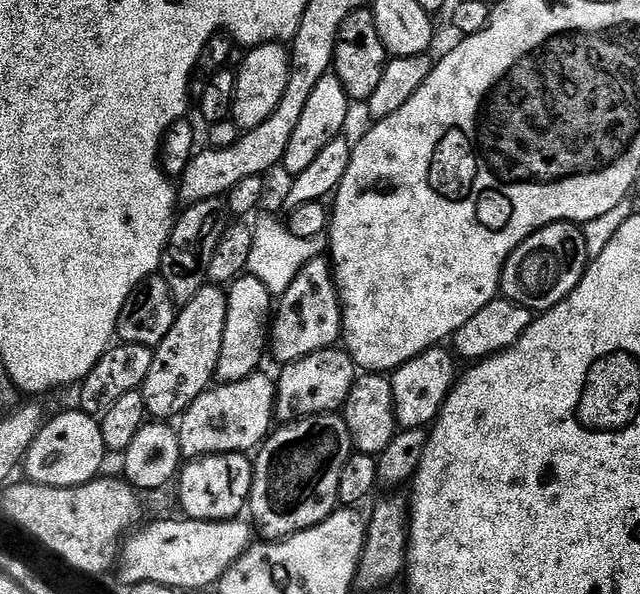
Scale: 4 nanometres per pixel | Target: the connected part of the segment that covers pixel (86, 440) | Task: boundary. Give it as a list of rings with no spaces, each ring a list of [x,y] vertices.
[[[82,411],[75,413],[59,413],[55,418],[48,420],[39,434],[28,447],[26,456],[22,458],[21,469],[24,469],[26,480],[36,481],[38,485],[49,487],[73,487],[84,485],[87,481],[94,481],[104,472],[103,460],[109,457],[109,450],[105,447],[105,439],[101,435],[98,420],[92,414]]]

